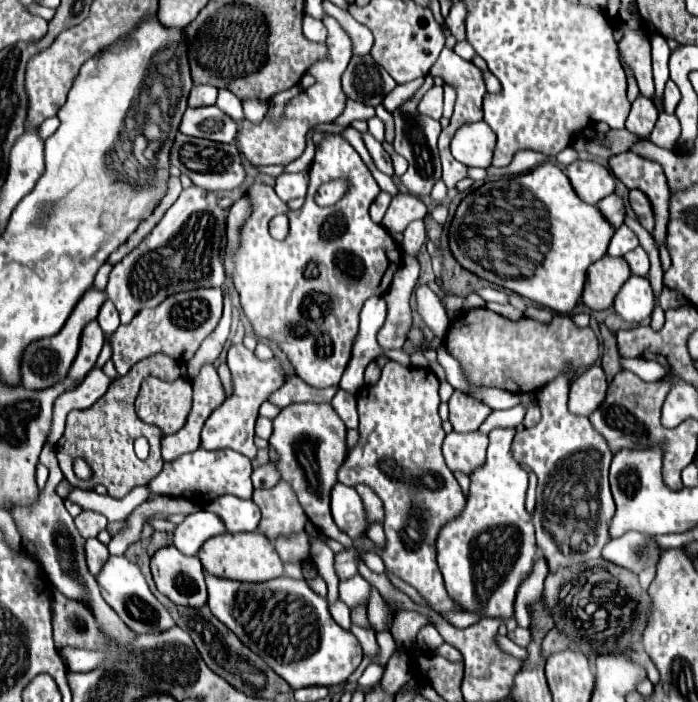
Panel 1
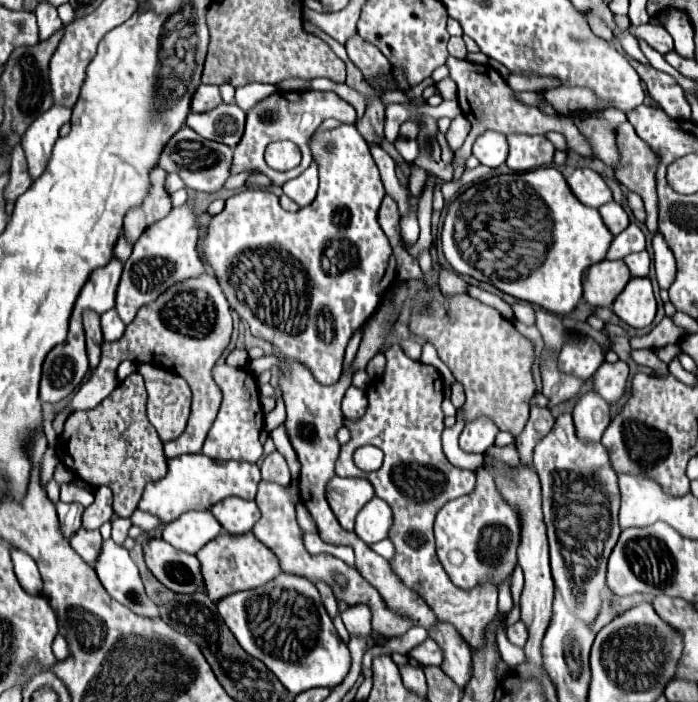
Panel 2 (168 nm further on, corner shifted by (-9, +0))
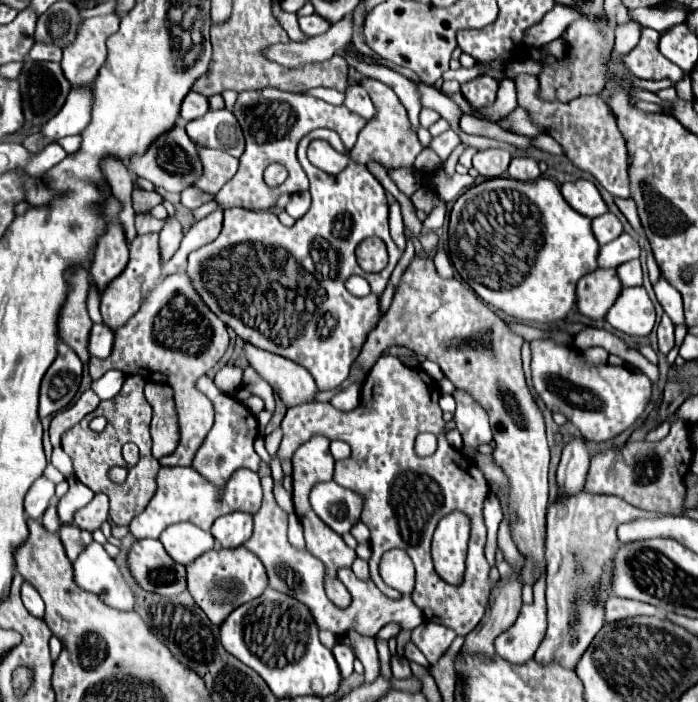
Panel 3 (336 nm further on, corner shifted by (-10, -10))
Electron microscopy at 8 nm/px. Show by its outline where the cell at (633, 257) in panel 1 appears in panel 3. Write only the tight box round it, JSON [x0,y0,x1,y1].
[616,260,642,288]

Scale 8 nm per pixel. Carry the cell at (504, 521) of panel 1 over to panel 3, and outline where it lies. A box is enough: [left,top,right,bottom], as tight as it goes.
[432,512,470,584]

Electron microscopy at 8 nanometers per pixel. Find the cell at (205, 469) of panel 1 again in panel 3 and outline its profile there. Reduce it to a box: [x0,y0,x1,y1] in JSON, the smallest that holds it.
[130,466,262,538]

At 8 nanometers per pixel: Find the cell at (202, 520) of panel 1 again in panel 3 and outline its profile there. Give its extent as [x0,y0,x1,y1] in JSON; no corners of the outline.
[160,522,214,566]

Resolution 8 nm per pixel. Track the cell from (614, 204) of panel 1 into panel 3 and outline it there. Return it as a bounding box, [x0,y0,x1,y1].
[592,212,622,244]

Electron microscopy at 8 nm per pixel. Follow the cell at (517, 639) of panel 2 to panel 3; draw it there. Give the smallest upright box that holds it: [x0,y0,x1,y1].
[496,578,547,664]

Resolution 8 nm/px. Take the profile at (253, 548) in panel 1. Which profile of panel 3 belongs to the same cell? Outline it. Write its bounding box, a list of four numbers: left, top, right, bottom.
[186,546,268,626]

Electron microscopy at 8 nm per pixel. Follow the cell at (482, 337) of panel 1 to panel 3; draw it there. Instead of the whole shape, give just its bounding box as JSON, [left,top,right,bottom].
[356,256,550,574]

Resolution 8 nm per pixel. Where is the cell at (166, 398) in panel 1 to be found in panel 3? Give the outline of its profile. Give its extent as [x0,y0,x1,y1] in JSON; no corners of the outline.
[144,382,178,460]

